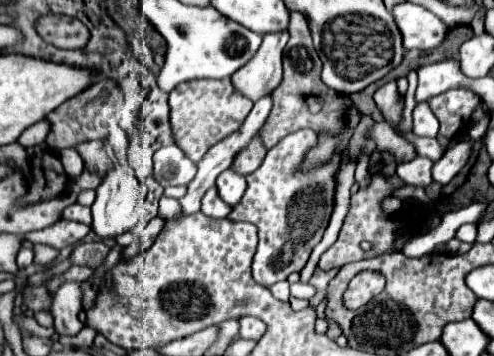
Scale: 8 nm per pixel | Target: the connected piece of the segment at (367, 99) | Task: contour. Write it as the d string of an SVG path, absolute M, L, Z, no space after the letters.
M381 81L369 85L367 89L363 89L363 91L359 91L359 93L349 95L349 97L353 99L353 103L357 105L357 109L359 109L363 115L369 115L373 121L381 121L381 113L379 113L379 109L377 109L375 103L373 103L373 93L375 93L375 89L377 89L379 85L381 85Z

